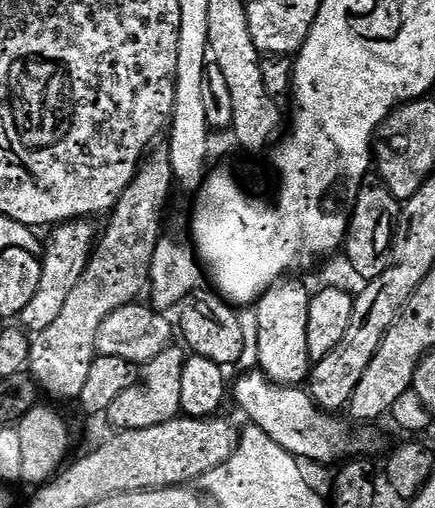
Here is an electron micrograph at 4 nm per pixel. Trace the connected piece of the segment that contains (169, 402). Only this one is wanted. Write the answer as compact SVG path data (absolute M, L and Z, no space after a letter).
M173 346L162 350L158 358L150 358L150 362L140 369L140 380L130 386L130 390L122 393L110 405L106 420L113 424L113 429L150 430L150 426L162 426L162 422L170 422L181 415L182 406L182 370L186 359L183 347Z

